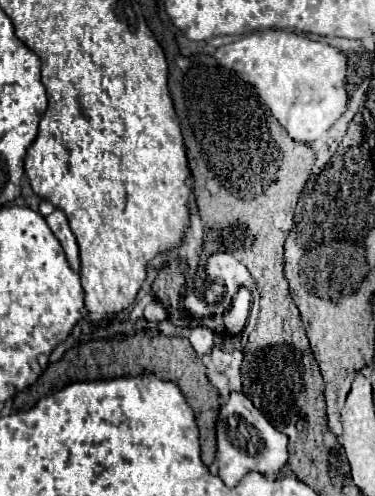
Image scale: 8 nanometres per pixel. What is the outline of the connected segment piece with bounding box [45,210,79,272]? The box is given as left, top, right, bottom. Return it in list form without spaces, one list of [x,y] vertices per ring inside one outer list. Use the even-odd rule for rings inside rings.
[[[55,210],[55,212],[49,214],[45,220],[47,220],[51,232],[55,234],[55,238],[61,242],[71,270],[73,270],[73,272],[79,272],[79,246],[77,246],[77,242],[75,242],[75,236],[73,236],[73,232],[71,232],[71,228],[69,228],[69,222],[67,222],[65,214],[63,214],[61,210]]]

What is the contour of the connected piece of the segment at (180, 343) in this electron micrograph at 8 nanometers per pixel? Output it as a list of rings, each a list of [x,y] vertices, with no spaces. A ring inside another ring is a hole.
[[[142,331],[133,336],[121,336],[121,338],[115,336],[109,340],[97,338],[77,344],[69,348],[59,362],[49,364],[49,368],[43,372],[37,384],[45,384],[45,390],[39,396],[59,390],[61,386],[71,384],[75,380],[107,380],[119,376],[135,376],[145,371],[153,372],[163,380],[173,380],[179,384],[181,392],[185,394],[189,406],[195,410],[197,416],[197,424],[201,430],[201,458],[207,466],[211,466],[217,450],[215,422],[219,416],[219,390],[213,388],[213,384],[209,382],[205,374],[205,364],[187,338],[167,338],[160,333],[157,335],[154,331]]]

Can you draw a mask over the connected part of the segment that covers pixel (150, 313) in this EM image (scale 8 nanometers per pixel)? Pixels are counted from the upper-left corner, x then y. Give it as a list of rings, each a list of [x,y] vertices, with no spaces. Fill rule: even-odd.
[[[153,298],[153,300],[145,306],[145,318],[147,318],[149,322],[161,322],[161,320],[167,318],[167,310],[165,310],[165,306],[163,306],[159,300]]]

